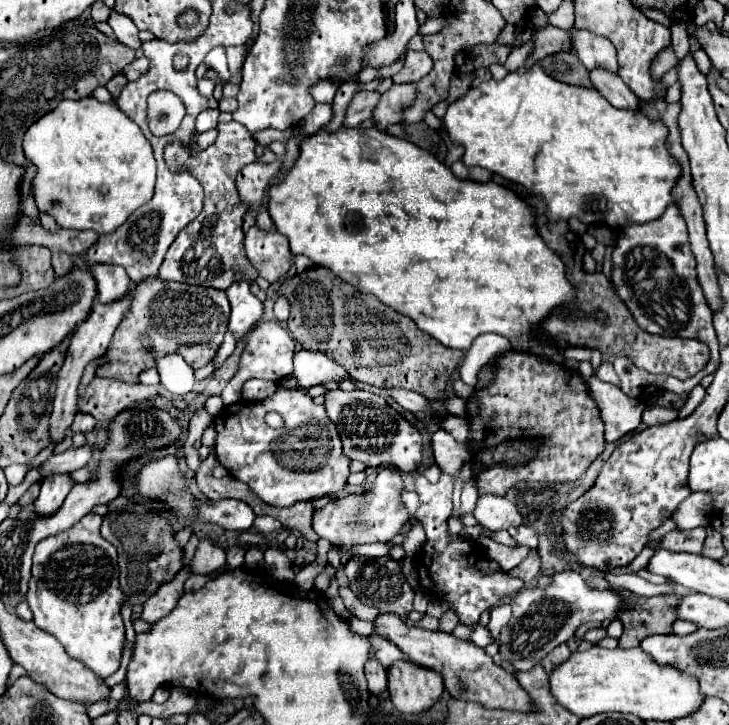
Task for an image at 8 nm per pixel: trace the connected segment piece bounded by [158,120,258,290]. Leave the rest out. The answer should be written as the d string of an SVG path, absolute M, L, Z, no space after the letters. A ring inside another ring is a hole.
M232 120L228 124L218 124L218 138L212 146L208 146L196 156L188 154L188 168L200 180L204 194L206 194L204 208L196 216L196 220L192 220L178 234L174 244L168 248L164 262L160 266L160 272L158 272L160 280L164 282L174 280L174 282L184 282L184 284L198 284L198 286L226 290L232 282L240 278L246 278L250 282L258 276L244 254L242 220L246 214L246 206L238 198L238 192L236 192L236 174L240 172L242 166L256 160L252 144L256 142L250 136L250 132L242 124ZM202 232L210 232L212 236L208 238Z

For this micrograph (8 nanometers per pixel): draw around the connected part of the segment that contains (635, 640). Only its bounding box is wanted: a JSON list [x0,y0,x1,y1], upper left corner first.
[618,588,680,648]

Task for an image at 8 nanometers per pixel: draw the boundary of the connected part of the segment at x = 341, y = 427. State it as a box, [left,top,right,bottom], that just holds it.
[324,388,424,474]

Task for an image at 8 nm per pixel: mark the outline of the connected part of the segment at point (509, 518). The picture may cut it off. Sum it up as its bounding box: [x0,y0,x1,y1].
[474,494,522,530]

